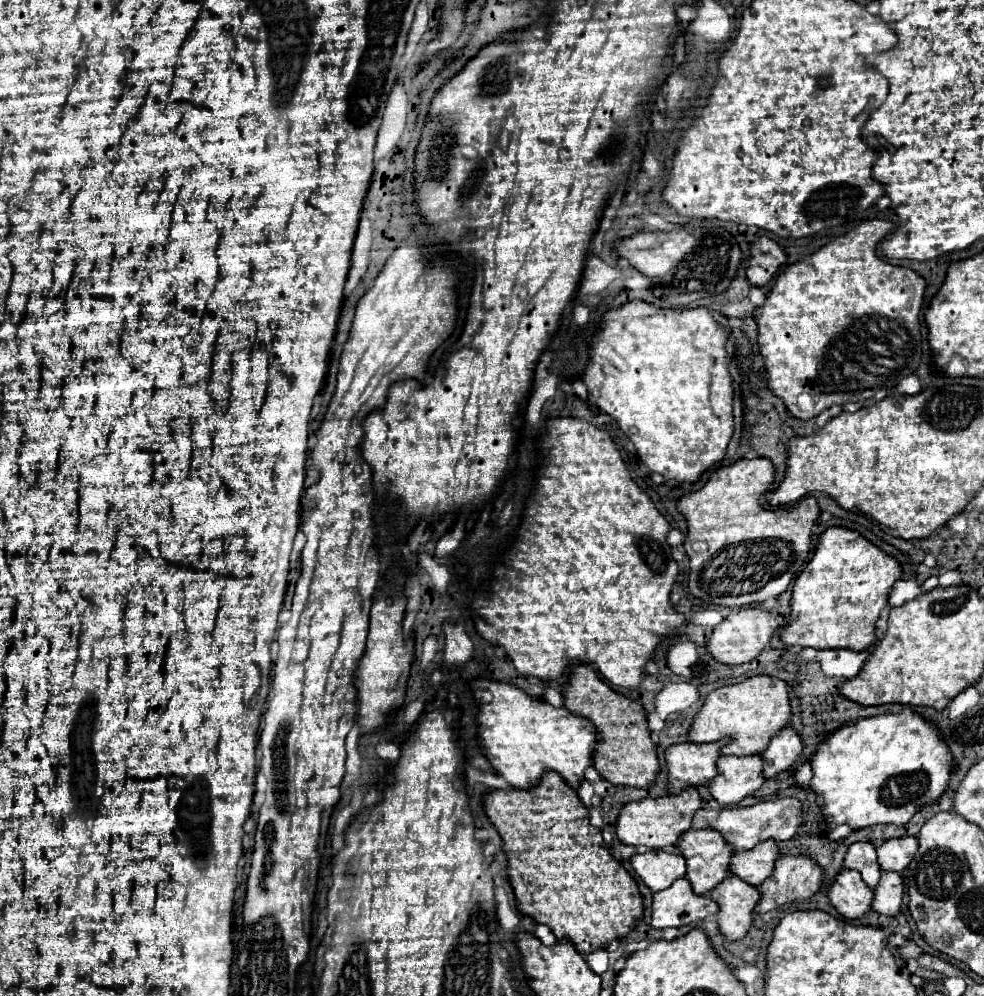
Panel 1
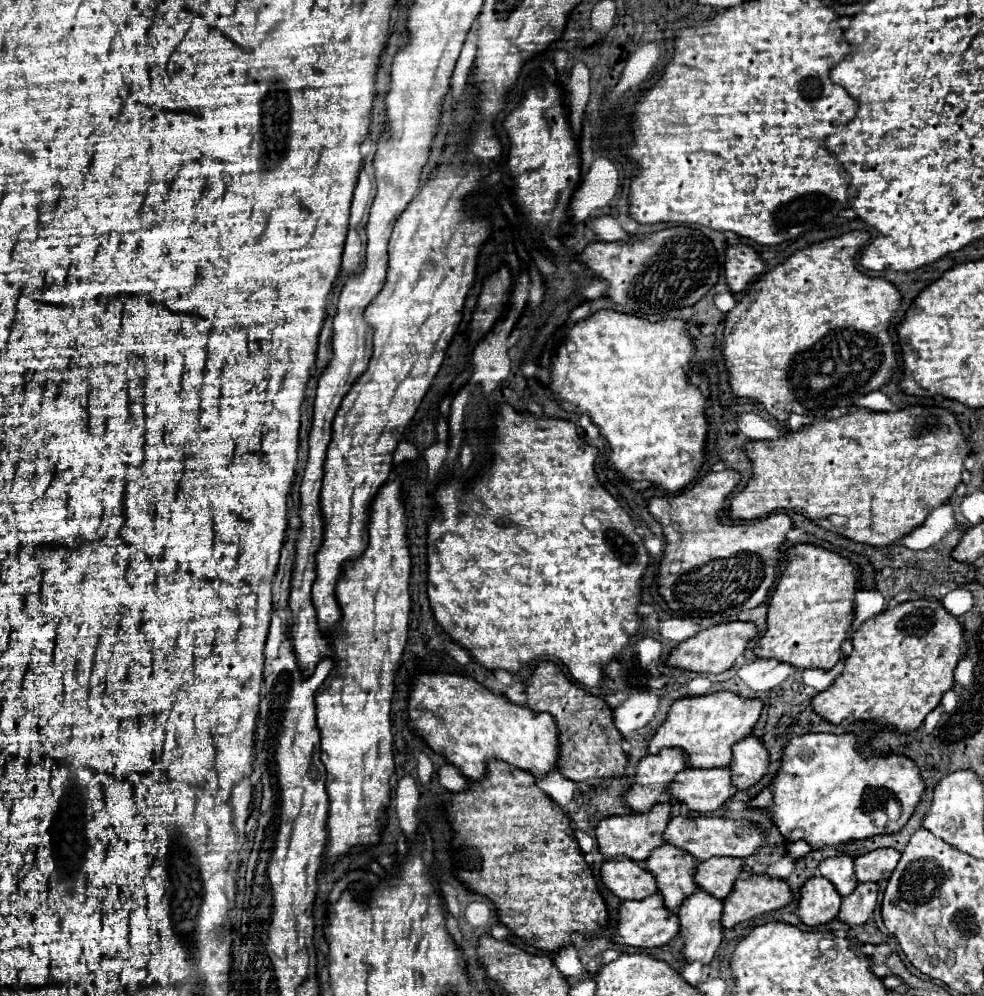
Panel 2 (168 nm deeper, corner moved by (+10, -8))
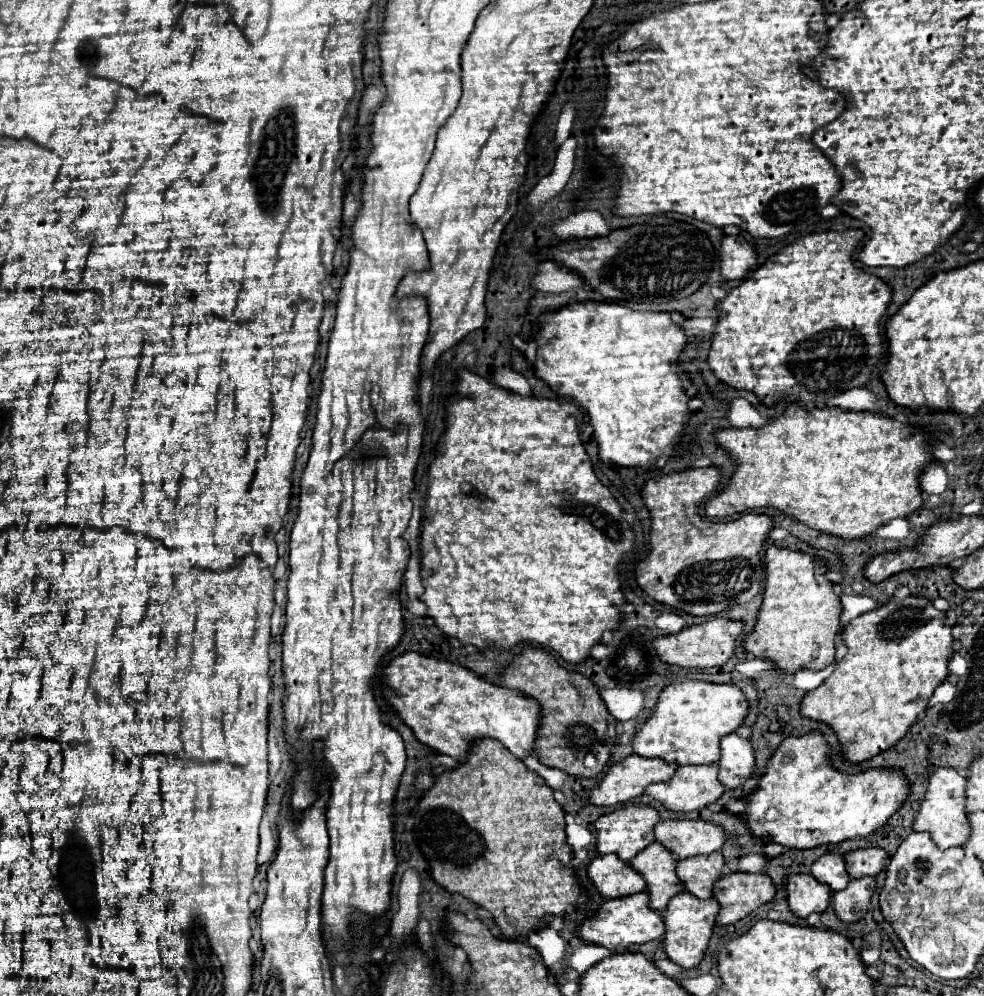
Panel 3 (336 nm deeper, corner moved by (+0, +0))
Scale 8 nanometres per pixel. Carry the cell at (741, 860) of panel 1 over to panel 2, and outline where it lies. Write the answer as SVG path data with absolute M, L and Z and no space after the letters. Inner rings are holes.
M713 858L699 862L695 882L715 898L727 898L745 866L743 858Z

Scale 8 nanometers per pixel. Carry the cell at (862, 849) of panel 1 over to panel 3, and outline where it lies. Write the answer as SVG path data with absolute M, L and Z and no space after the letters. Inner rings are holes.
M823 854L821 858L817 858L811 866L811 876L815 876L815 880L821 880L823 884L827 884L833 892L843 890L851 880L845 870L843 856L839 856L839 854Z

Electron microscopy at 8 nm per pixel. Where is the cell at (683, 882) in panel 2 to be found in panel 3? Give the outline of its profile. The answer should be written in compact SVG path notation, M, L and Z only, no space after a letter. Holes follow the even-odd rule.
M653 842L643 852L639 852L631 864L647 884L651 908L663 912L667 902L681 892L681 880L675 876L677 860L673 852L667 852L659 842Z

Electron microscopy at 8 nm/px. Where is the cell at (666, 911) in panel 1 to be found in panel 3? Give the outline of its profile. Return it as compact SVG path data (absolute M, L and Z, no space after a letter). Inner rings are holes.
M639 892L625 898L605 900L593 916L585 918L577 926L575 934L583 942L599 944L607 950L617 950L617 948L627 948L631 944L645 944L651 940L659 940L663 936L663 918L659 912L649 908L647 892Z

